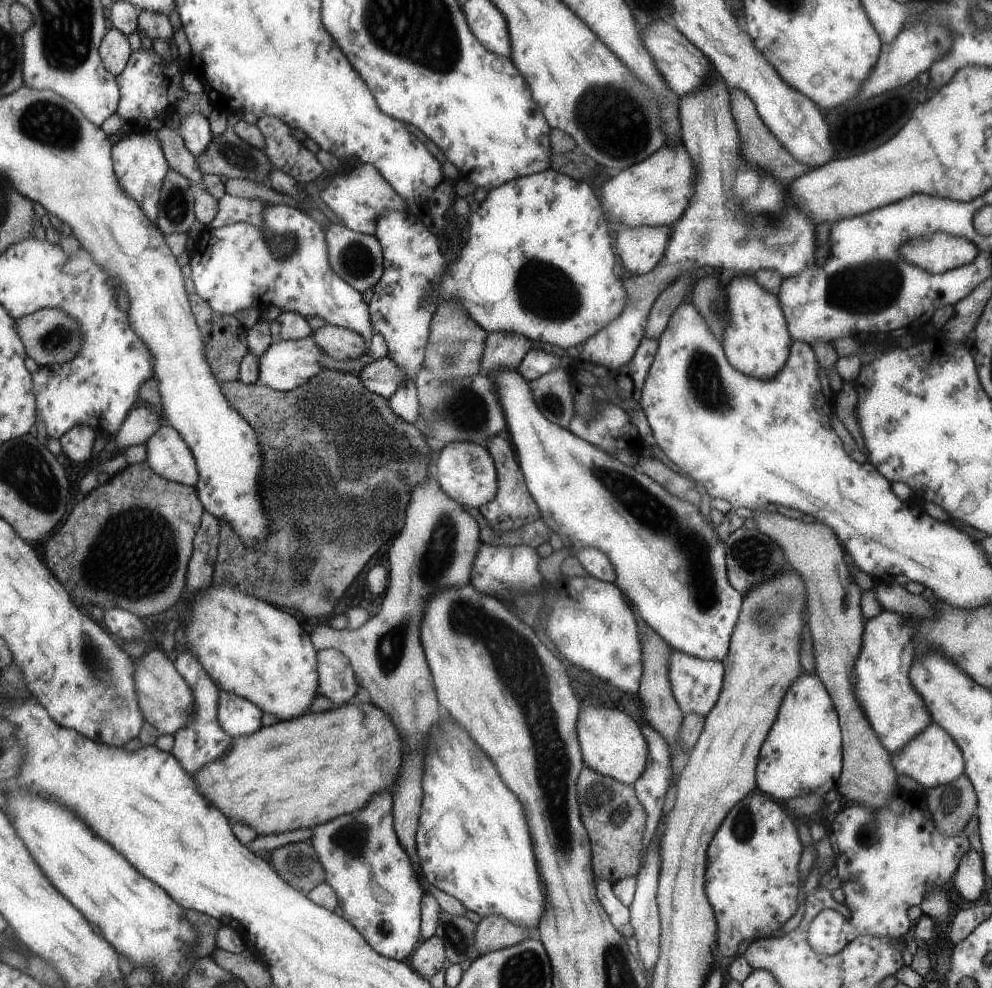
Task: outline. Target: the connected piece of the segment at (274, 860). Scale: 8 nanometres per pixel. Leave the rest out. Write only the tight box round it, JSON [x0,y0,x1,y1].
[269,840,326,894]

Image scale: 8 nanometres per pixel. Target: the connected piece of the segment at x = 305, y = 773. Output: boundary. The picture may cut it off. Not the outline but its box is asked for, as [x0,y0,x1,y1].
[193,698,404,835]

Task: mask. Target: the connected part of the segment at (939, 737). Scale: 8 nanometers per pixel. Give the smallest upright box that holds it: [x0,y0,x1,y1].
[892,723,965,789]

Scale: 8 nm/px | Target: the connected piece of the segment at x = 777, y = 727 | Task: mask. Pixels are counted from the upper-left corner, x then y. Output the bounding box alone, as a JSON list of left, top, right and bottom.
[756,674,842,802]

